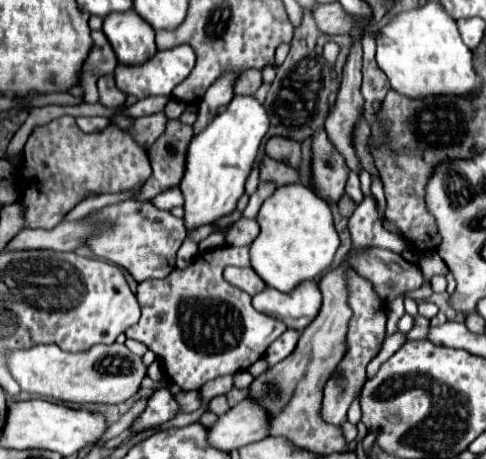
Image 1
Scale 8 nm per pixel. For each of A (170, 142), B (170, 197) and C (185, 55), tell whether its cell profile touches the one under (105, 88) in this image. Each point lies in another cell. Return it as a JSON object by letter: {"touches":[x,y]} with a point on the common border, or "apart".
{"A":"apart","B":"apart","C":{"touches":[116,85]}}

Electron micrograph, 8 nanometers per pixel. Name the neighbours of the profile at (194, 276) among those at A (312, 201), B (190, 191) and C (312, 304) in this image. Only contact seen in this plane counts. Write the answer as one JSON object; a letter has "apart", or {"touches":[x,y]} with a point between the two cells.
{"A":{"touches":[250,255]},"B":"apart","C":{"touches":[268,315]}}

